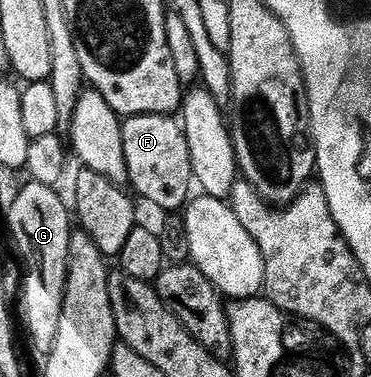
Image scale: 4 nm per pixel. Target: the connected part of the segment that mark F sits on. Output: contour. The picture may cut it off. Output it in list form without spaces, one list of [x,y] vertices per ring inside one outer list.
[[[167,112],[134,113],[123,118],[122,155],[126,155],[127,184],[132,184],[148,201],[153,201],[160,209],[176,211],[189,200],[188,184],[193,184],[190,155],[186,147],[184,126],[175,116],[167,117]]]

